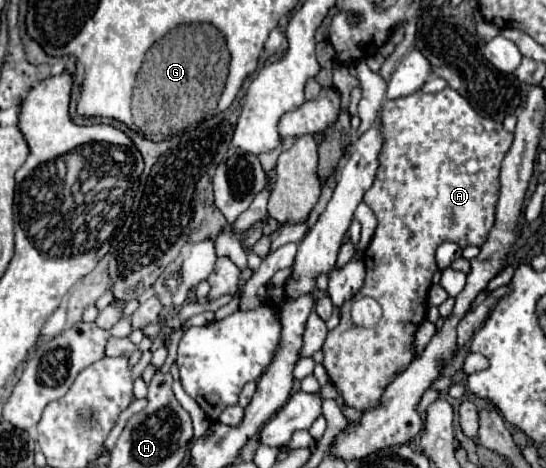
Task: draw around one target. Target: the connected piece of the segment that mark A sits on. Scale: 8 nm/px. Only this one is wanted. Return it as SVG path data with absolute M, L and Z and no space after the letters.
M444 88L442 92L436 92L436 94L426 94L422 90L414 92L412 96L404 96L404 98L396 98L396 100L386 100L384 106L382 106L382 134L384 134L384 152L380 154L380 168L378 168L378 176L376 176L376 182L374 186L364 194L364 204L368 204L368 208L376 214L376 220L378 220L378 226L376 226L376 232L374 232L374 238L370 242L370 246L366 248L366 256L364 256L364 264L366 264L366 280L364 280L364 286L360 288L358 296L370 296L370 298L376 298L382 306L382 318L380 322L370 328L370 330L362 330L358 328L356 324L352 324L350 320L350 312L346 312L346 304L342 306L342 320L340 324L328 332L328 338L322 346L324 350L324 368L328 370L328 376L332 380L332 384L338 388L338 392L344 396L344 400L348 402L348 406L354 406L362 412L366 410L372 410L380 404L380 398L386 390L386 386L400 374L404 372L404 368L414 360L416 356L416 350L414 350L414 340L416 340L416 330L418 326L424 322L426 318L426 310L428 310L428 288L432 284L432 276L436 272L436 248L442 244L442 242L456 242L460 248L466 248L468 244L476 244L480 246L484 240L486 240L486 234L488 234L488 228L492 228L492 220L494 220L494 208L496 208L496 196L498 196L498 172L500 172L500 162L504 158L504 152L508 152L510 144L512 144L512 134L504 130L502 124L494 122L494 120L488 120L488 118L482 118L454 88Z

